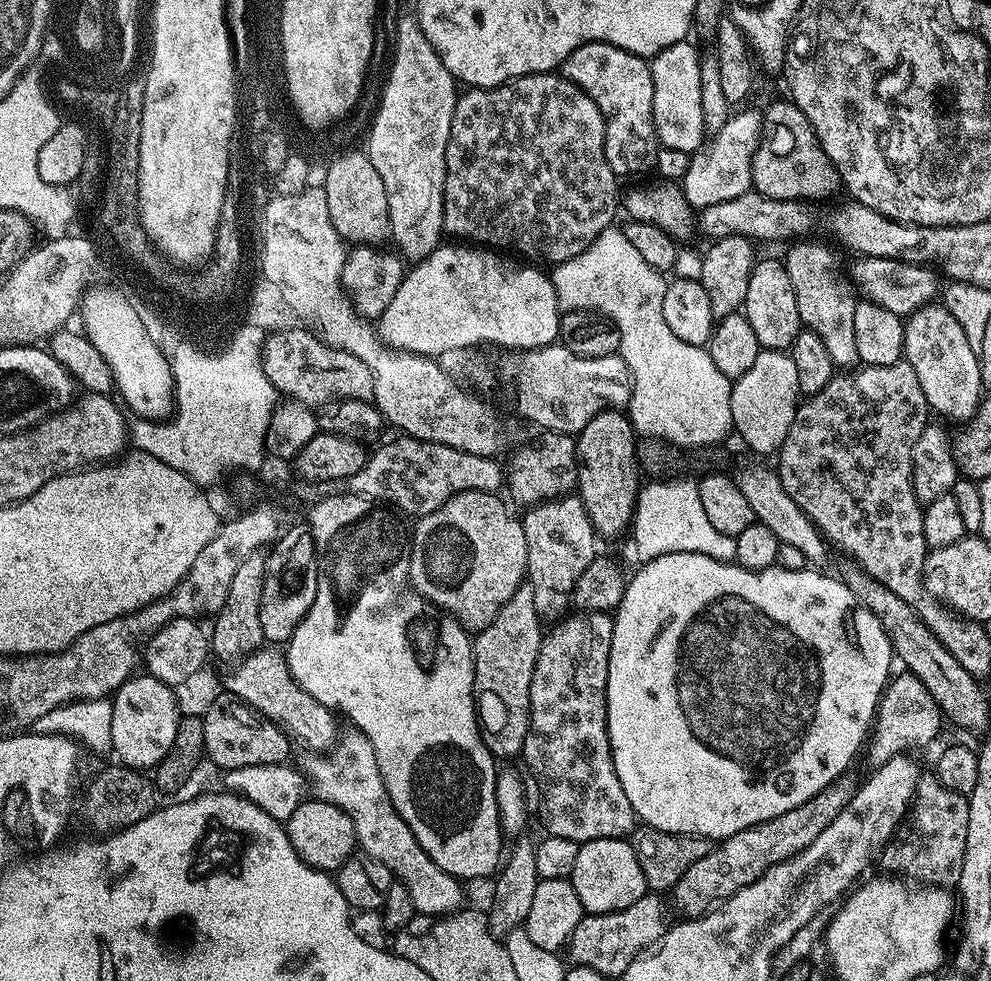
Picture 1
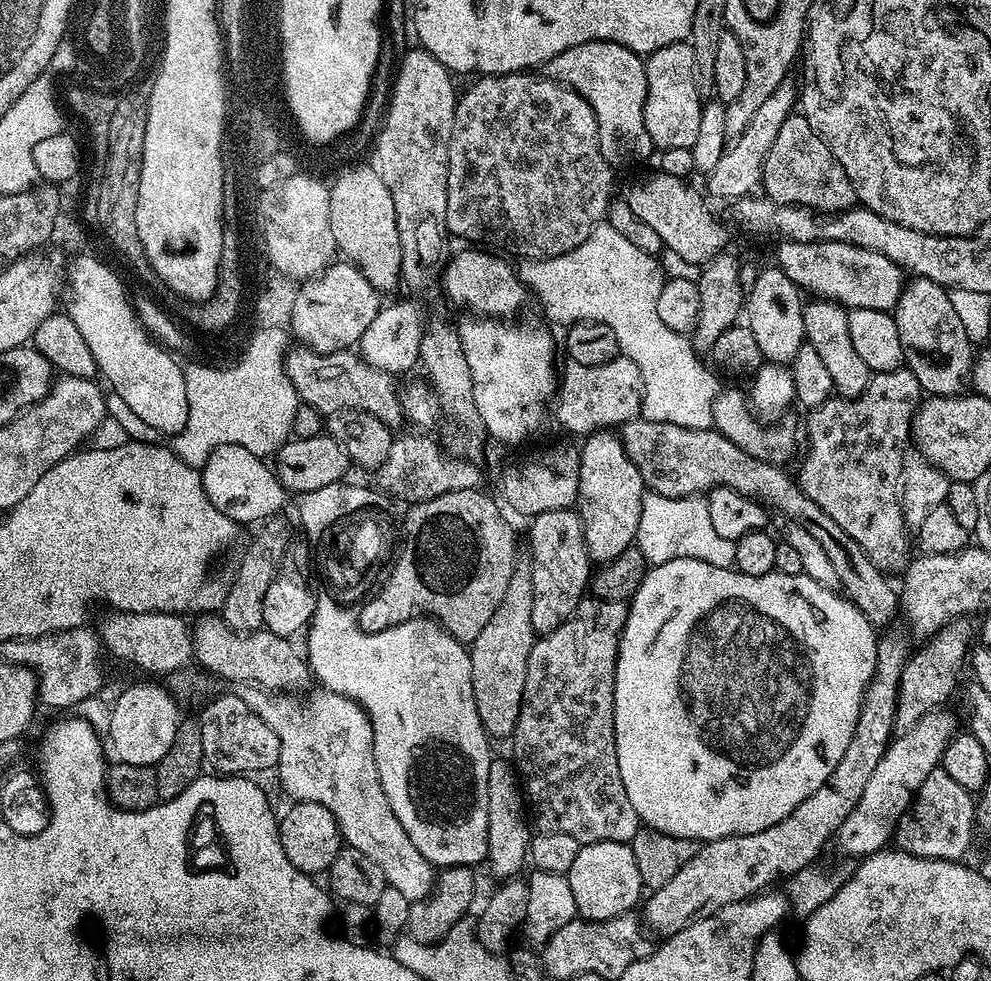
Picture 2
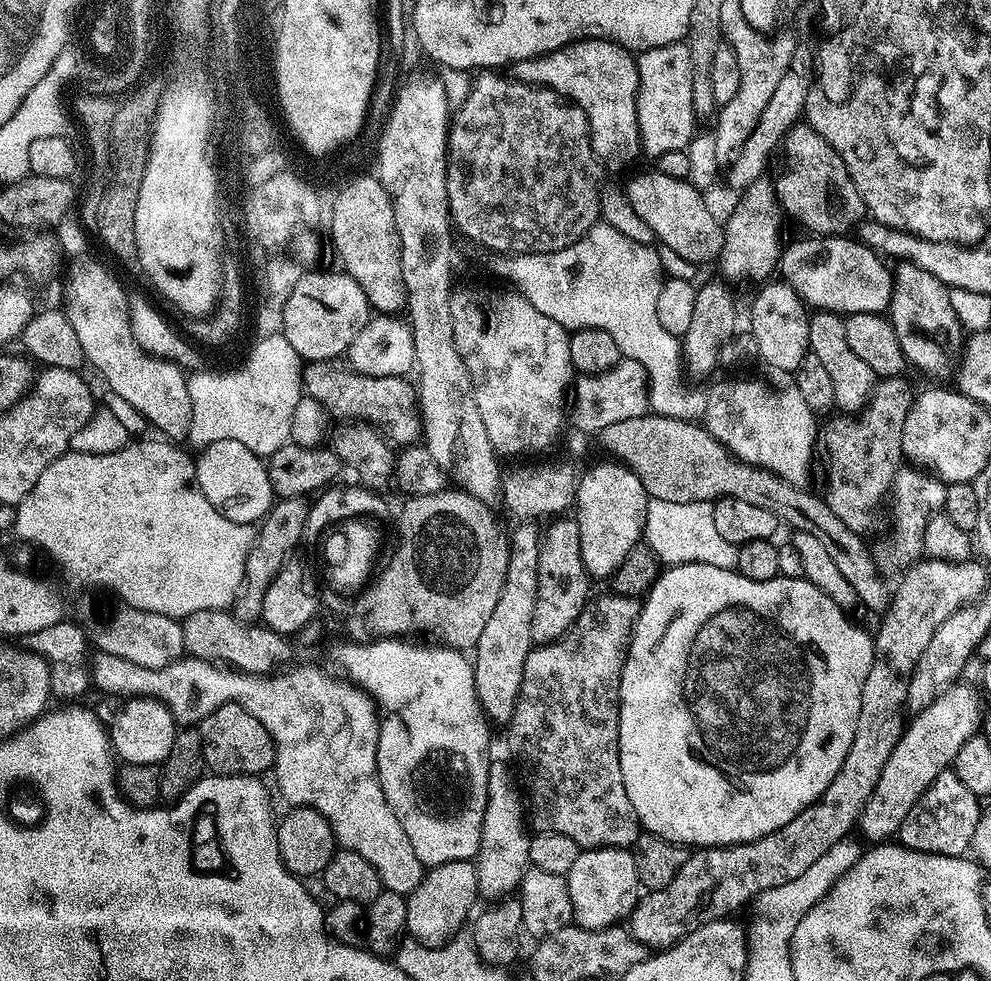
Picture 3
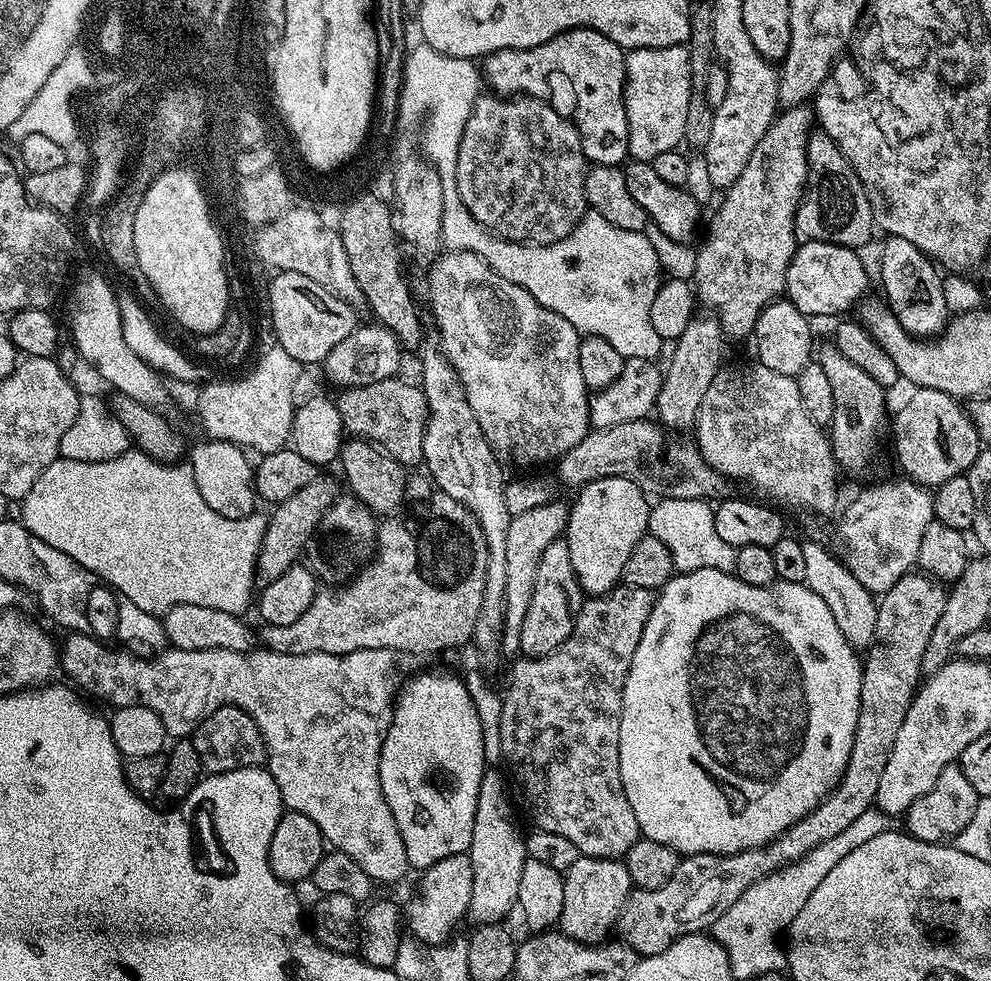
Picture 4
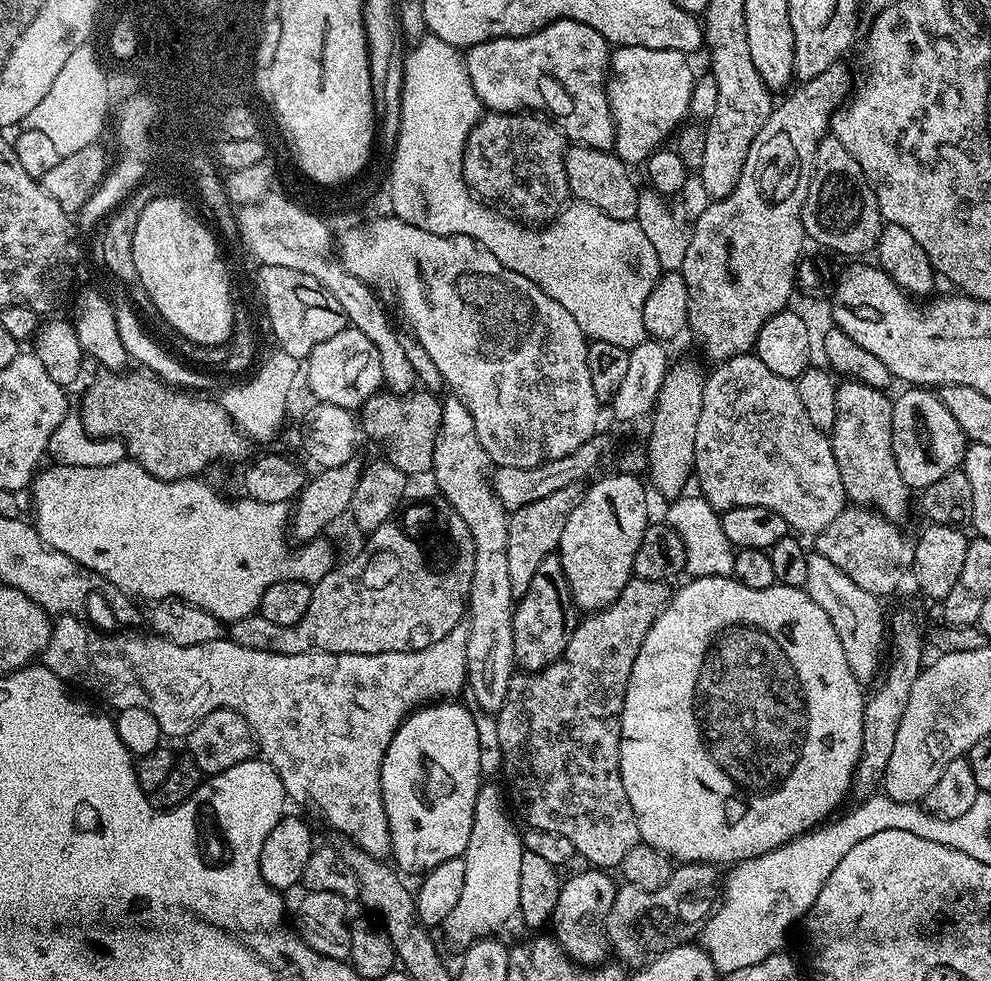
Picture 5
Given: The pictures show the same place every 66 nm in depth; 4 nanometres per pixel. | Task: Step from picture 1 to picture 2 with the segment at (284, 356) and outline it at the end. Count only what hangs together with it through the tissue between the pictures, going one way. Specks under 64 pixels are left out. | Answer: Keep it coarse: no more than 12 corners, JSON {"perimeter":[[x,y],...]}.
{"perimeter":[[355,351],[286,352],[297,396],[316,412],[406,417],[393,373]]}

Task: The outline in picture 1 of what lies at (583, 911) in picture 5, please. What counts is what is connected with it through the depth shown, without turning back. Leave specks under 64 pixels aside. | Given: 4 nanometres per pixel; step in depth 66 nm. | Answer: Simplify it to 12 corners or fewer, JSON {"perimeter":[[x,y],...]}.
{"perimeter":[[624,838],[581,844],[570,879],[588,914],[649,891]]}

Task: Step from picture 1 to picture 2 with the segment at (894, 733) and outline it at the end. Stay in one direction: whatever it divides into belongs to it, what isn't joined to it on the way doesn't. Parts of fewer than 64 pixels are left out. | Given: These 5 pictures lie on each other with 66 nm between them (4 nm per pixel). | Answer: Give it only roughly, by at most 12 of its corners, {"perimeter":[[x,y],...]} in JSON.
{"perimeter":[[957,618],[902,670],[897,729],[956,688],[972,632]]}

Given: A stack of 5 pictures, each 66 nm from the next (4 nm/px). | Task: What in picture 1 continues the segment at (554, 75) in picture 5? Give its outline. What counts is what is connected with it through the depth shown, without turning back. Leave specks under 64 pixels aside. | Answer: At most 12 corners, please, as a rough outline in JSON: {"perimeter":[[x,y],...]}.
{"perimeter":[[583,44],[562,74],[604,115],[617,177],[651,173],[649,61]]}

